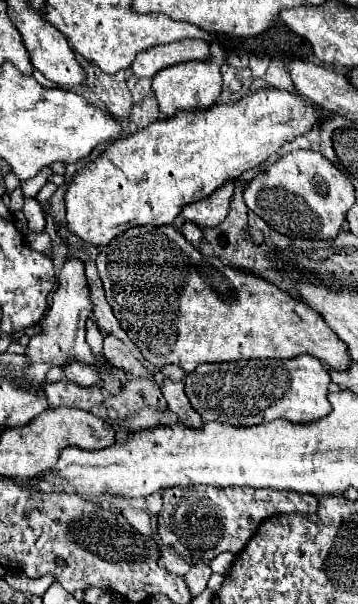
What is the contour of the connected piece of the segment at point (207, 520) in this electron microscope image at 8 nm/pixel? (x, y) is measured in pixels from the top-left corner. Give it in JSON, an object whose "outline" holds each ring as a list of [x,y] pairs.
{"outline":[[[195,485],[195,487],[169,487],[163,493],[163,509],[159,513],[159,535],[165,545],[171,545],[179,555],[191,561],[211,561],[223,551],[239,553],[257,533],[257,527],[277,513],[315,513],[317,511],[317,497],[315,495],[299,495],[295,491],[271,491],[271,489],[251,489],[251,487],[209,487],[209,485]]]}

